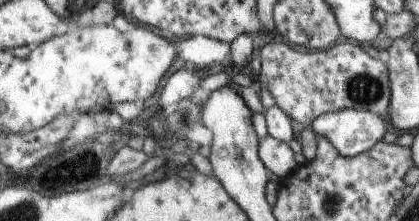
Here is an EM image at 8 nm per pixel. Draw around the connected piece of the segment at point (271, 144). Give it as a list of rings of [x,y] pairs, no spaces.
[[[270,134],[260,138],[259,141],[260,157],[263,158],[269,171],[276,174],[279,180],[286,179],[299,166],[294,157],[296,150],[294,144],[287,144]]]

